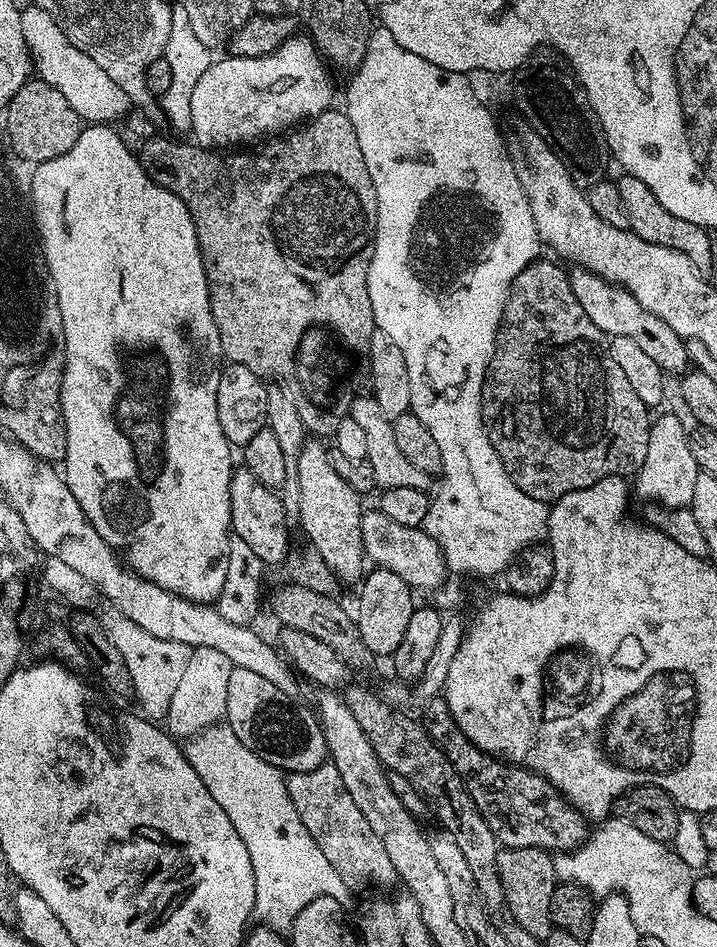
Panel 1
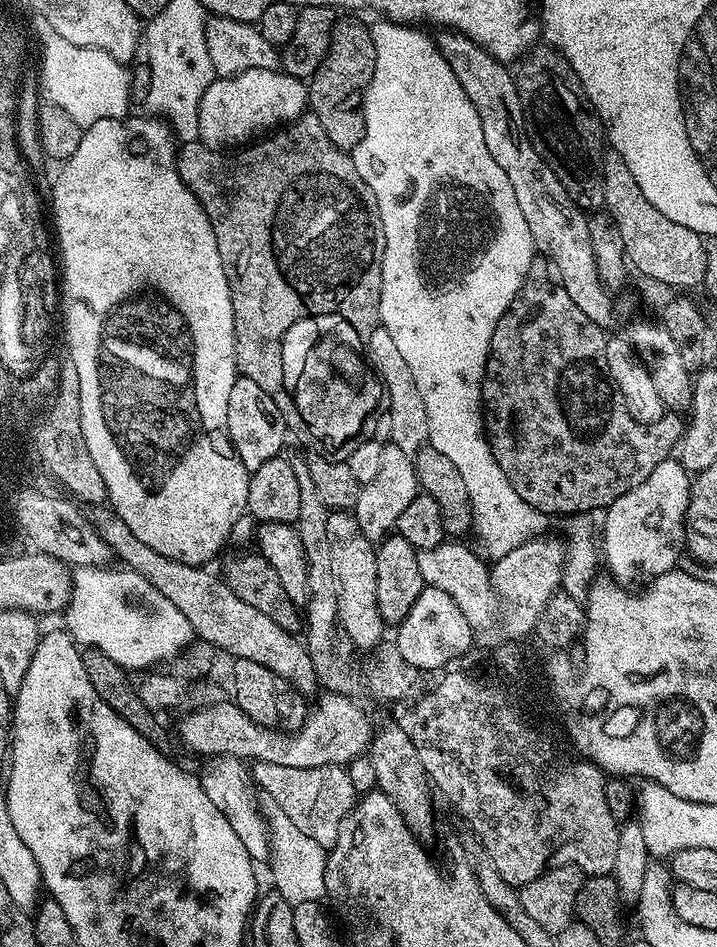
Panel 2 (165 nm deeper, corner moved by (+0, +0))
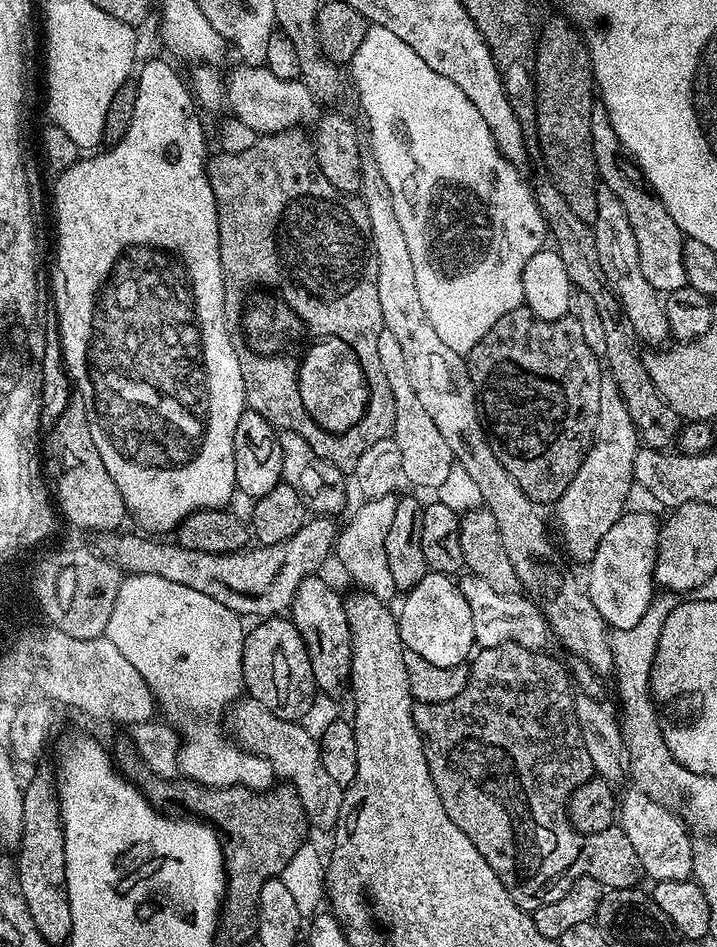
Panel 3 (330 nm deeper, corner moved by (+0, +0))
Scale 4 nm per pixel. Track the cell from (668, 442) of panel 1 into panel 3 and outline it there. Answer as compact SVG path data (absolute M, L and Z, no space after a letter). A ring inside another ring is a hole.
M625 511L623 516L606 530L606 538L598 546L594 558L587 565L588 576L586 583L588 593L602 618L608 623L609 629L630 628L637 625L642 616L646 614L654 593L653 572L655 570L656 547L659 542L661 525L648 512Z

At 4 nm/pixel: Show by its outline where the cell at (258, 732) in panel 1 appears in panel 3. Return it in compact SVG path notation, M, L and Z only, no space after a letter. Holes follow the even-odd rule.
M283 615L269 616L247 629L242 650L242 674L247 695L266 706L278 718L304 718L312 708L312 699L318 696L314 674L302 634Z

